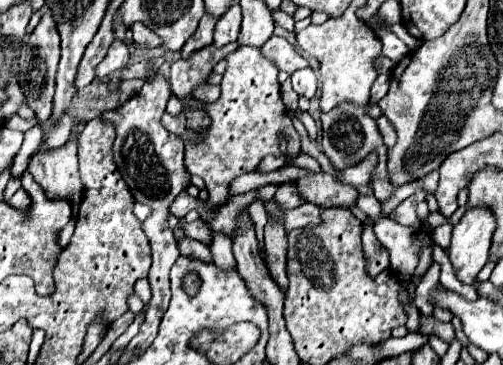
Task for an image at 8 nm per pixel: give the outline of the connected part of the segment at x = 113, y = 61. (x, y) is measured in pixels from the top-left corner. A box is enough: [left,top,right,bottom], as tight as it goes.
[95,39,131,83]

